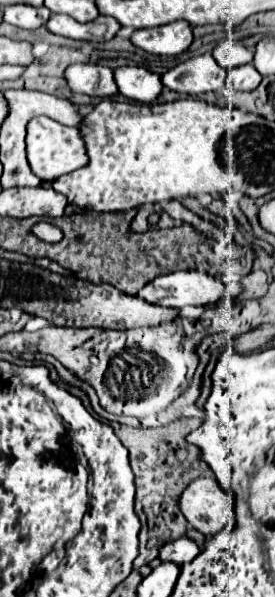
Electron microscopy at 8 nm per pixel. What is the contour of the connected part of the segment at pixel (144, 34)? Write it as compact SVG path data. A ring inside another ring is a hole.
M174 21L162 27L138 29L130 39L136 47L154 55L178 55L190 47L194 33L190 23Z

